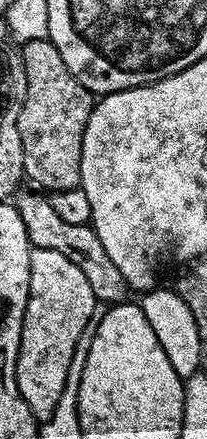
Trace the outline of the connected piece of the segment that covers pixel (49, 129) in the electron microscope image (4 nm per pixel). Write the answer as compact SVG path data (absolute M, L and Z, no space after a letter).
M31 40L22 44L23 64L25 65L25 81L27 88L25 89L25 101L23 108L19 114L19 132L21 133L21 149L23 150L23 170L28 180L32 179L40 188L48 187L48 192L68 191L79 186L81 181L81 141L85 137L85 125L89 121L89 113L95 108L96 100L93 98L92 92L85 89L85 85L81 85L81 81L77 81L77 77L73 77L73 73L69 73L69 69L65 65L65 61L61 61L61 53L57 53L57 49L51 43L51 40Z

